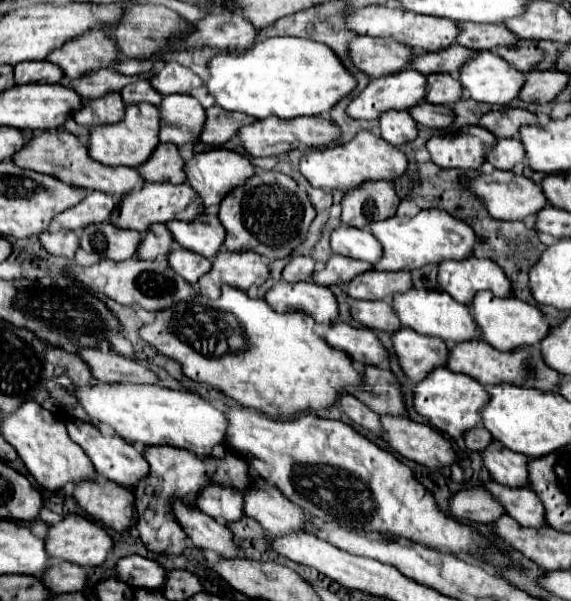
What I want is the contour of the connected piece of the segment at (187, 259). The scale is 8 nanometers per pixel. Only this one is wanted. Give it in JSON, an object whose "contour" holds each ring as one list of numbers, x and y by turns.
{"contour":[[183,247,171,249,167,255,167,261,171,263,171,269,183,279,187,279,189,283,195,283,199,275,205,275,211,269,211,259]]}

